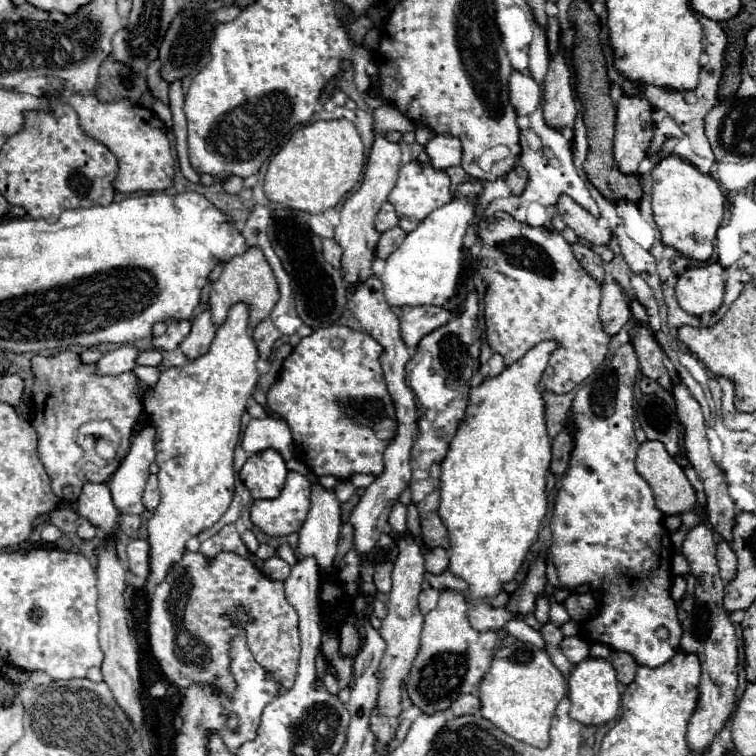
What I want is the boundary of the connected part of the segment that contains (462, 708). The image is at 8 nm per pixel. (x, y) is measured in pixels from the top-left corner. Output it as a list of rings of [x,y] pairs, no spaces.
[[[460,695],[452,705],[450,711],[458,717],[458,715],[474,715],[480,711],[480,699],[476,695]]]

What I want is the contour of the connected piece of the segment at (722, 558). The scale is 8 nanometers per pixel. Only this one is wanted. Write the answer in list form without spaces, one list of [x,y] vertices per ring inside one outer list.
[[[722,539],[716,547],[716,559],[718,559],[718,567],[720,567],[720,575],[722,579],[728,583],[736,577],[736,555],[734,551],[730,549],[730,545]]]

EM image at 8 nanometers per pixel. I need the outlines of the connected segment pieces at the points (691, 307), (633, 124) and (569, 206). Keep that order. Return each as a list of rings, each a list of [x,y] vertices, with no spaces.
[[[716,261],[692,267],[678,277],[676,299],[680,307],[696,317],[714,313],[724,297],[724,267]]]
[[[622,95],[616,111],[614,159],[622,173],[636,173],[638,163],[646,157],[652,141],[652,105],[638,95]]]
[[[562,195],[562,199],[558,199],[558,213],[564,219],[564,223],[576,231],[576,235],[580,239],[590,241],[592,245],[610,243],[610,239],[612,239],[610,229],[600,225],[596,217],[592,217],[586,209],[582,209],[578,203],[574,203],[568,195]]]

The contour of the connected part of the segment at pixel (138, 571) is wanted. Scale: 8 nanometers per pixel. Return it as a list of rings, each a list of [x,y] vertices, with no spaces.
[[[134,539],[128,545],[128,563],[130,571],[138,577],[148,577],[150,575],[150,545],[148,541]]]

